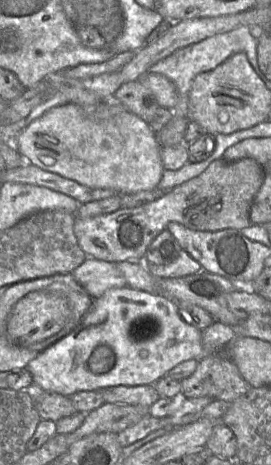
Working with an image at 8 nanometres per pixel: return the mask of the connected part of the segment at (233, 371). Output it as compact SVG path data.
M224 350L198 361L194 373L182 379L181 385L187 399L208 396L230 404L251 388Z

